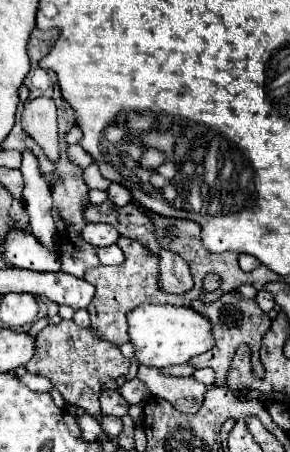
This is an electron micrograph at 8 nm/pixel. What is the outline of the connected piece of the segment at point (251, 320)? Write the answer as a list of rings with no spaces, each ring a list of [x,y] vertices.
[[[229,293],[229,295],[223,295],[219,301],[215,303],[201,303],[201,301],[195,301],[191,303],[191,307],[201,313],[203,317],[207,317],[213,325],[213,339],[215,339],[215,345],[203,353],[203,355],[197,355],[195,359],[189,361],[189,365],[193,369],[199,369],[199,367],[211,367],[215,371],[215,385],[221,385],[225,387],[227,385],[227,373],[229,373],[229,367],[231,367],[231,361],[233,361],[233,355],[237,351],[239,345],[247,345],[251,347],[251,353],[253,355],[259,355],[259,347],[261,347],[261,339],[263,335],[267,333],[267,329],[271,327],[271,319],[267,313],[263,313],[259,309],[259,305],[255,303],[255,299],[245,299],[241,293]]]

